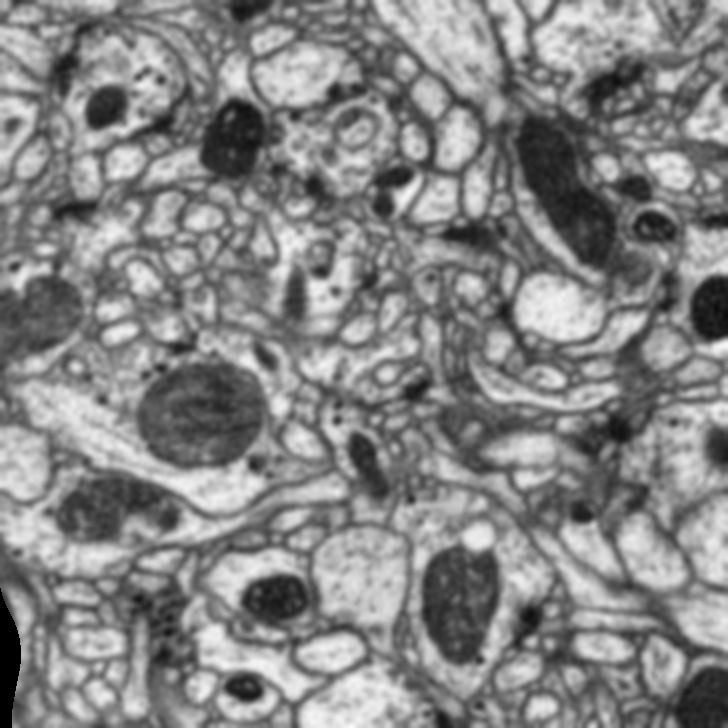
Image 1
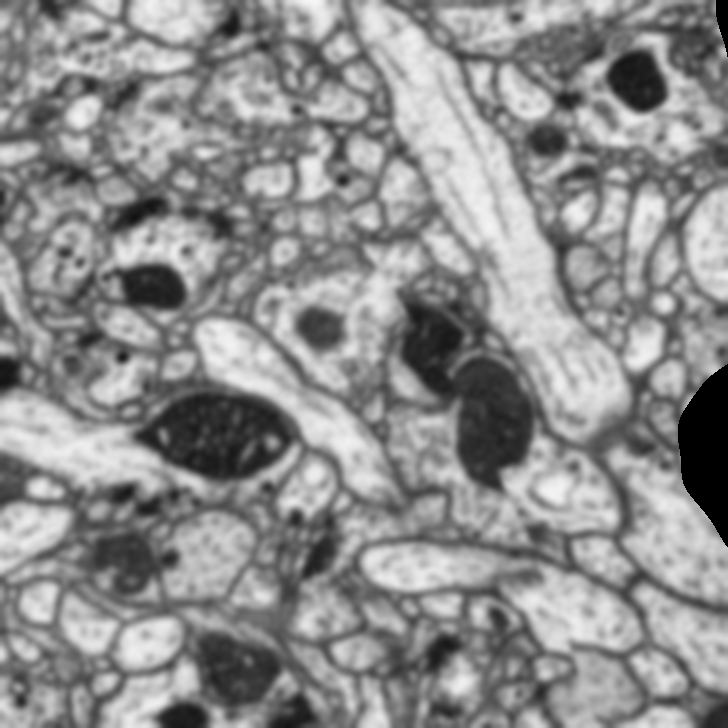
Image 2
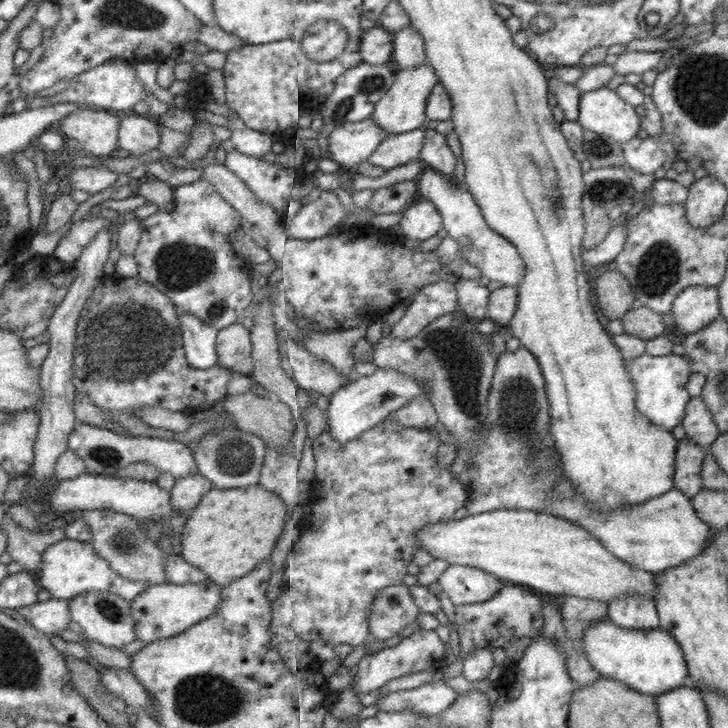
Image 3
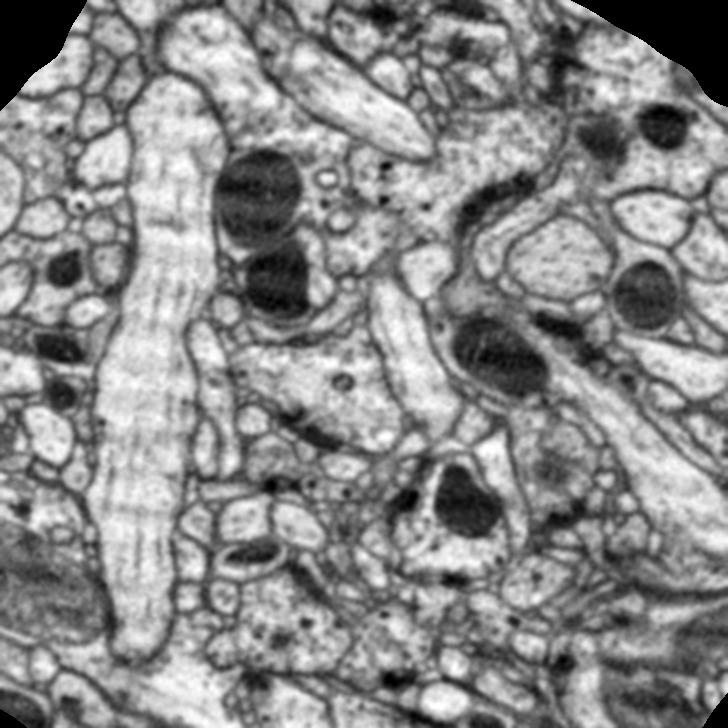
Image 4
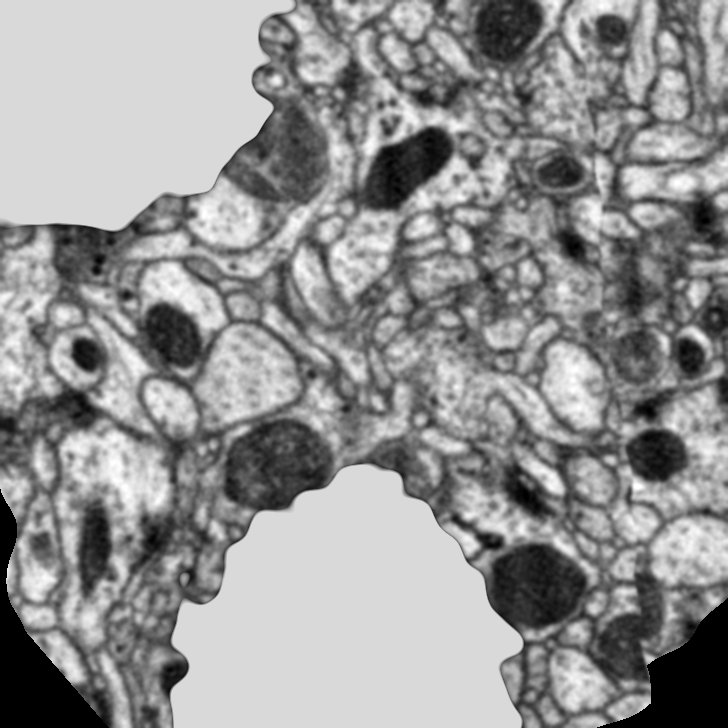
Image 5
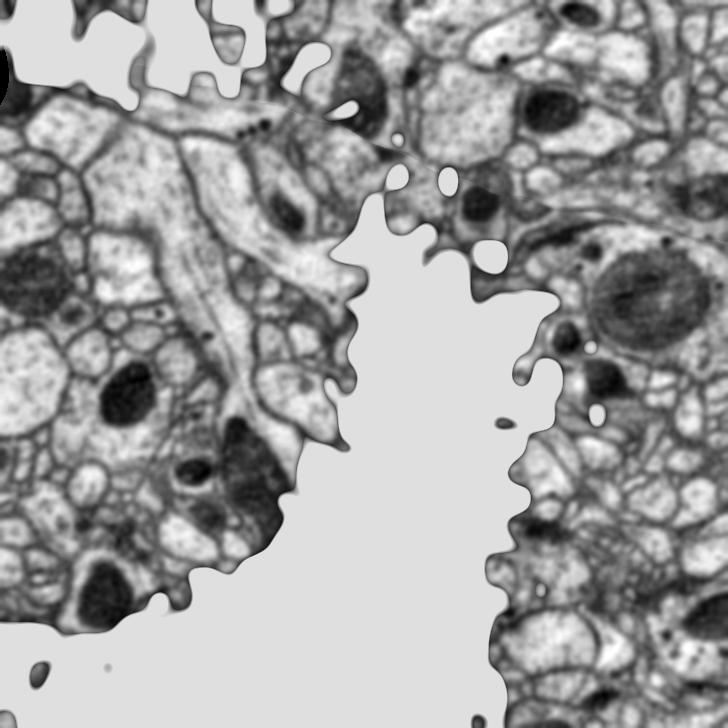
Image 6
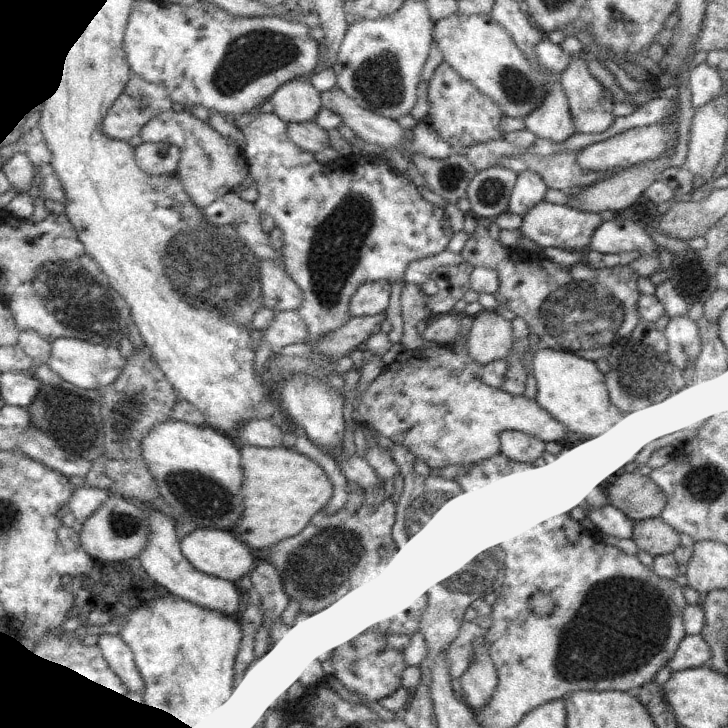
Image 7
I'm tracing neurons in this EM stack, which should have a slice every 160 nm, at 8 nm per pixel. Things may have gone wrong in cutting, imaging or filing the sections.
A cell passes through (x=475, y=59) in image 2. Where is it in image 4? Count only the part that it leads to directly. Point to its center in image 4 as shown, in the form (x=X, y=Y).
(x=76, y=477)

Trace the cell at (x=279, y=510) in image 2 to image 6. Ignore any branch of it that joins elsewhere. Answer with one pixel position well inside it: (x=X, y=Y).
(x=330, y=269)

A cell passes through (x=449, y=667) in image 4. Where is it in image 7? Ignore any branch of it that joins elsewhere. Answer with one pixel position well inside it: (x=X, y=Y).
(x=384, y=132)

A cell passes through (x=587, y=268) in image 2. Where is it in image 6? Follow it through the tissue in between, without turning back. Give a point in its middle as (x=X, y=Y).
(x=176, y=361)

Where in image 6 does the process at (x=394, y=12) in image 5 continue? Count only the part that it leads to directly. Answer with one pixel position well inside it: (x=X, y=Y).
(x=697, y=499)

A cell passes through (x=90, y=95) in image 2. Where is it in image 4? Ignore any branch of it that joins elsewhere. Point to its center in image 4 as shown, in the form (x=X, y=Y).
(x=443, y=701)

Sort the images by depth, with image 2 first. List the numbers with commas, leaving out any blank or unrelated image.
2, 4, 3, 6, 1, 5, 7

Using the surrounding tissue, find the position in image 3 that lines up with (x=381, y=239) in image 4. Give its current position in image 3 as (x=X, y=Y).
(x=387, y=433)

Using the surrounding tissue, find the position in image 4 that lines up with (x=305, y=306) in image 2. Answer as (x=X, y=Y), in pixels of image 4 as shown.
(x=352, y=413)

